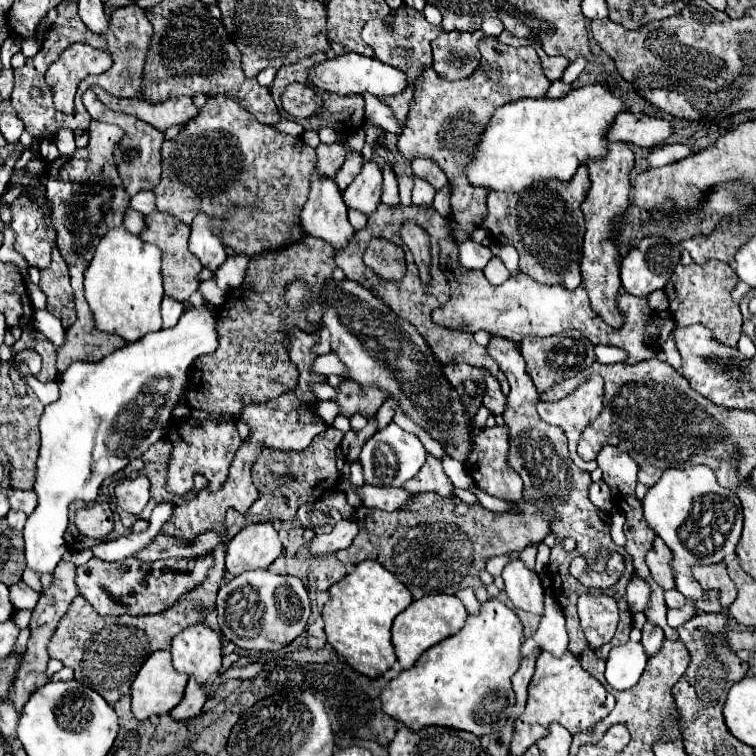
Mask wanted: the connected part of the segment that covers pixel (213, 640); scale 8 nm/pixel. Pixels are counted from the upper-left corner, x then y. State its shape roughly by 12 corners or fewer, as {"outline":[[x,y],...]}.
{"outline":[[206,621],[178,633],[174,669],[206,683],[222,665],[220,635]]}

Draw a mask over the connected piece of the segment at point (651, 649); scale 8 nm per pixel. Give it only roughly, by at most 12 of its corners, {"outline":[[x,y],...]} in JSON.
{"outline":[[646,623],[642,645],[648,657],[654,657],[664,643],[662,629]]}

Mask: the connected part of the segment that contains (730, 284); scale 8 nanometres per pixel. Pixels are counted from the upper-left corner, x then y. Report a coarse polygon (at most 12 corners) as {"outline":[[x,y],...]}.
{"outline":[[728,263],[676,265],[664,291],[678,325],[736,347],[742,313]]}

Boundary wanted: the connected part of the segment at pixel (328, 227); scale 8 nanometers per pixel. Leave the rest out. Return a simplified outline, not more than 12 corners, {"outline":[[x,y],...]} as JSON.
{"outline":[[310,175],[304,235],[334,249],[350,241],[346,205],[334,179]]}

